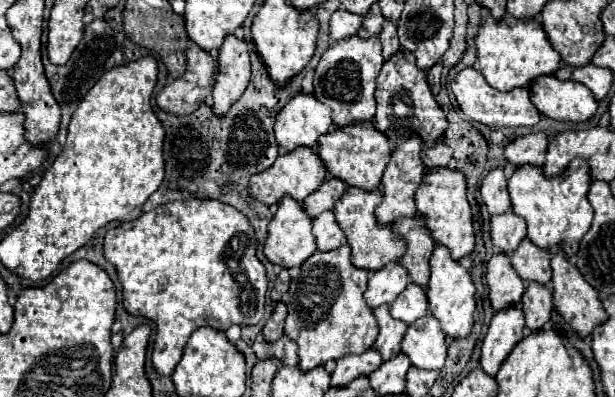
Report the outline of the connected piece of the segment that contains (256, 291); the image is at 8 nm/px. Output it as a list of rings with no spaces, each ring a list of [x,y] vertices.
[[[187,198],[187,200],[177,200],[177,202],[167,202],[157,206],[151,212],[145,212],[143,216],[139,216],[133,222],[123,222],[117,228],[111,228],[105,236],[105,244],[103,244],[103,254],[109,262],[113,262],[117,266],[119,272],[119,280],[123,286],[123,304],[127,308],[129,314],[135,316],[147,316],[157,324],[157,338],[153,344],[153,366],[159,374],[169,376],[175,366],[179,364],[179,360],[183,358],[183,350],[185,344],[189,340],[189,336],[201,328],[201,326],[211,326],[215,330],[227,330],[231,324],[239,324],[239,326],[247,326],[247,324],[257,324],[263,320],[265,314],[265,294],[267,294],[267,274],[263,264],[259,262],[257,254],[257,236],[255,230],[251,228],[251,222],[247,220],[247,216],[243,216],[243,212],[239,212],[237,208],[231,208],[229,204],[223,204],[219,200],[197,200],[197,198]]]

